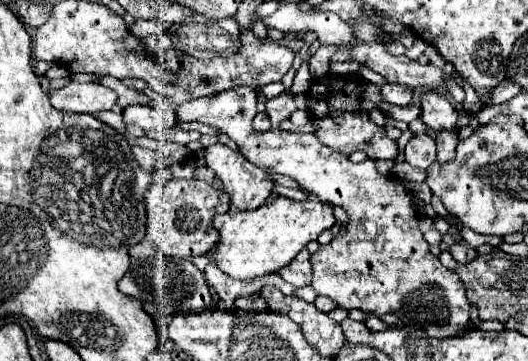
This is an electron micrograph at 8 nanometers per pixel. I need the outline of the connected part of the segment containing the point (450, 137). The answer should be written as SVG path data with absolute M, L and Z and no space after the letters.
M439 131L437 137L437 161L439 163L445 163L445 161L451 161L455 157L455 147L457 147L457 133L455 131Z

